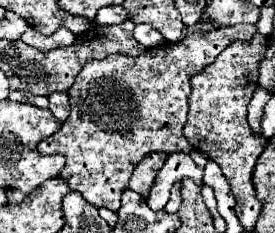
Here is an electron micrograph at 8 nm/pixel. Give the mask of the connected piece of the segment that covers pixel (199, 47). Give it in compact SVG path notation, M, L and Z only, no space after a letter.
M235 24L233 28L191 34L177 44L163 42L137 58L111 54L105 60L89 60L67 92L71 104L67 122L49 140L45 138L37 150L41 154L63 154L67 158L59 176L69 182L71 190L81 192L89 204L119 210L121 192L129 184L131 170L145 154L189 154L193 150L183 136L189 112L189 80L211 64L231 42L247 42L255 32L255 24Z

